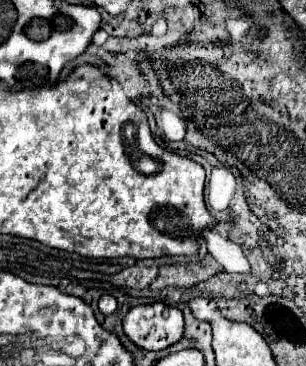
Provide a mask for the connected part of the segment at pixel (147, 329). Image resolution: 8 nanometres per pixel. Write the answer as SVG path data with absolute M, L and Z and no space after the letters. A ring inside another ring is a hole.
M163 302L137 304L125 314L123 330L143 350L165 350L183 338L183 312Z

